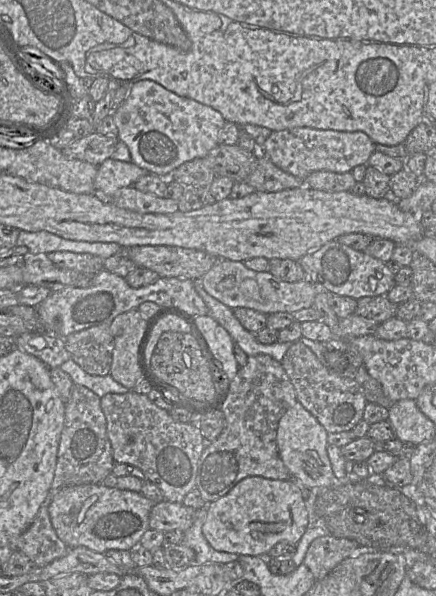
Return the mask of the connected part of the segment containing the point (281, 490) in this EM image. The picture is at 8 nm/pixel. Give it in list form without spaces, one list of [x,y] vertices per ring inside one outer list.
[[[258,476],[246,477],[226,495],[207,503],[202,533],[215,550],[239,556],[267,558],[268,552],[277,543],[296,546],[309,522],[303,488],[299,481],[292,478],[272,480]]]

